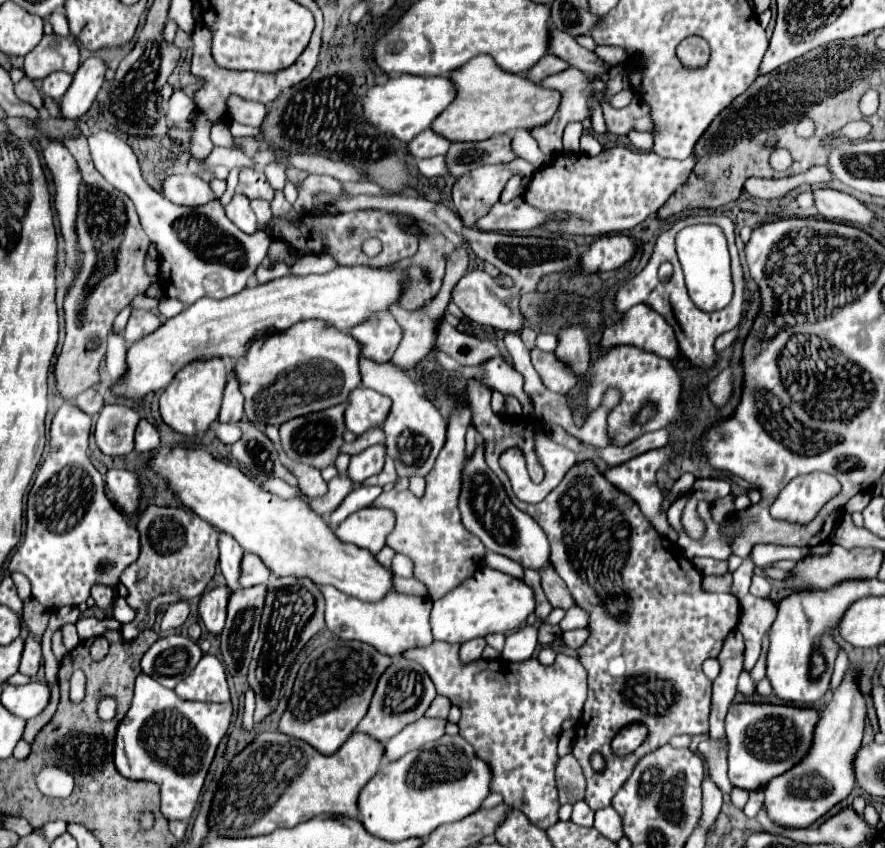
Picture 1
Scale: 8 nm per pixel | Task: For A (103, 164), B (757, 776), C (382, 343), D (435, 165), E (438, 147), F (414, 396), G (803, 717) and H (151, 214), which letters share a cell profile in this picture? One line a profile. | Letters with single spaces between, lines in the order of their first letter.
A H
B G
C
D
E
F

